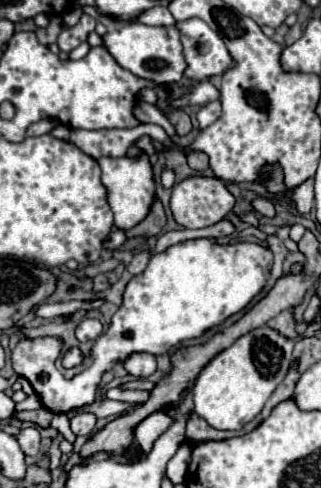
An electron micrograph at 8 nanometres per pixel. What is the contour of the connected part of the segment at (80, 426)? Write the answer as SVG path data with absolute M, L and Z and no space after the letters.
M84 413L84 415L76 415L72 421L70 421L70 427L74 431L74 435L84 435L88 437L94 427L96 427L96 417L92 413Z

